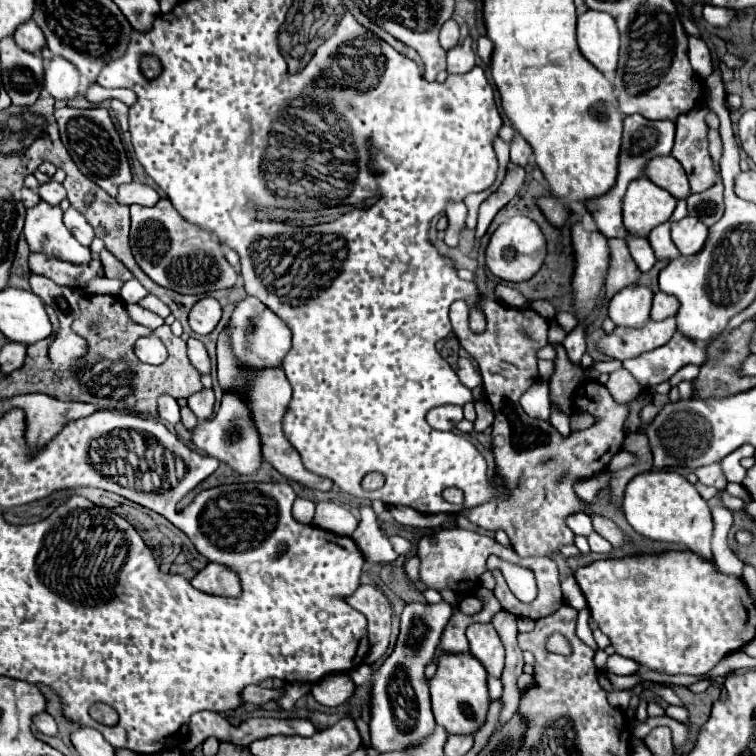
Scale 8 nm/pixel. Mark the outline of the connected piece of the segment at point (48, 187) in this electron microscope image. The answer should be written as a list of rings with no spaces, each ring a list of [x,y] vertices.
[[[47,182],[47,184],[41,184],[41,186],[39,186],[39,196],[41,196],[47,204],[59,206],[61,200],[67,198],[67,192],[65,192],[63,184],[59,184],[59,182]]]

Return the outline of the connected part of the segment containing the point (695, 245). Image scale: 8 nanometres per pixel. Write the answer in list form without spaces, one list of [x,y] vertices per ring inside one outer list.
[[[685,216],[683,220],[673,222],[671,238],[683,256],[693,256],[707,240],[707,226],[693,216]]]

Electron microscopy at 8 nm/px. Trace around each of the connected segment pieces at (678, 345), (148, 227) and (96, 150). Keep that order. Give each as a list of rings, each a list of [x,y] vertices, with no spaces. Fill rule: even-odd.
[[[681,332],[661,348],[645,352],[637,358],[625,360],[623,366],[635,376],[635,380],[643,388],[655,388],[661,382],[667,382],[679,368],[685,364],[703,364],[705,362],[705,346],[693,344]]]
[[[167,198],[155,206],[131,206],[131,252],[141,270],[159,286],[179,294],[195,294],[195,290],[219,290],[237,284],[239,276],[227,262],[221,244],[199,226],[179,216]]]
[[[65,106],[61,110],[55,110],[55,120],[59,124],[59,132],[61,132],[61,140],[63,140],[65,148],[69,150],[77,168],[89,180],[99,184],[111,196],[117,194],[119,184],[131,182],[131,168],[127,162],[125,150],[121,146],[119,132],[115,130],[115,124],[113,124],[107,108],[95,106],[95,108],[81,110],[81,108]]]

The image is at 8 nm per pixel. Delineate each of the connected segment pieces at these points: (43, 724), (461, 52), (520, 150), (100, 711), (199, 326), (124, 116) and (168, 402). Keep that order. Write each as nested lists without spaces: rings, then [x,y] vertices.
[[[47,712],[35,714],[35,716],[33,716],[33,726],[35,726],[39,732],[47,734],[47,736],[55,736],[55,734],[57,734],[57,724],[55,724],[53,716],[47,714]]]
[[[470,37],[447,52],[447,72],[449,74],[465,74],[475,65],[476,53],[473,49],[473,39]]]
[[[515,134],[513,142],[511,142],[511,162],[517,166],[527,166],[529,154],[531,154],[531,146],[519,134]]]
[[[93,704],[91,708],[89,708],[89,714],[97,720],[97,722],[101,722],[101,724],[107,724],[107,726],[113,726],[113,724],[117,724],[117,712],[111,708],[111,706],[107,706],[107,704]]]
[[[201,298],[189,314],[189,326],[197,334],[209,334],[221,318],[221,304],[215,298]]]
[[[113,100],[111,108],[115,112],[115,118],[117,118],[118,123],[121,124],[121,130],[127,132],[127,128],[129,128],[129,108],[119,100]]]
[[[161,396],[161,398],[159,398],[159,416],[161,416],[163,422],[175,426],[175,424],[181,420],[177,400],[171,398],[171,396]]]

